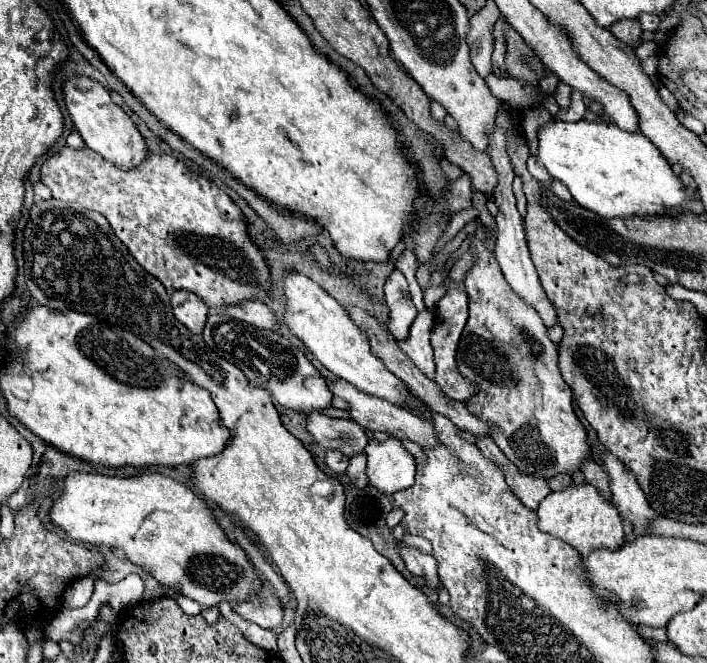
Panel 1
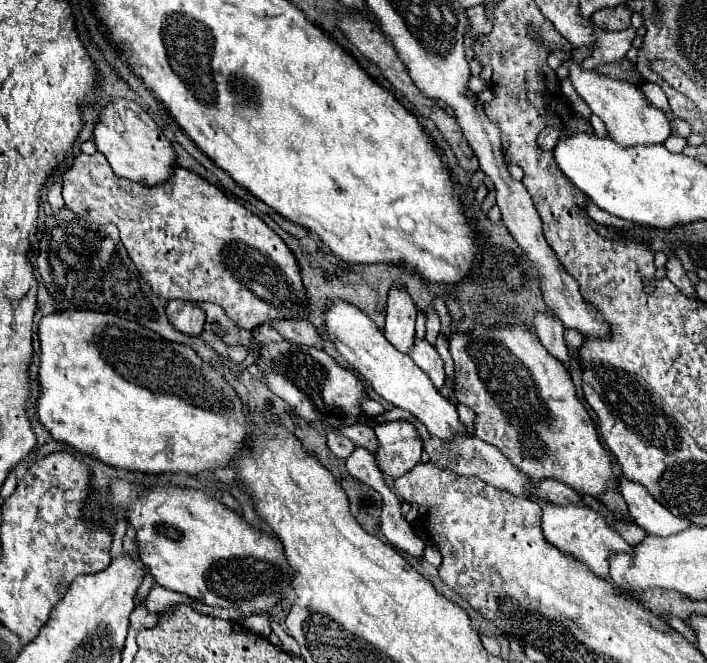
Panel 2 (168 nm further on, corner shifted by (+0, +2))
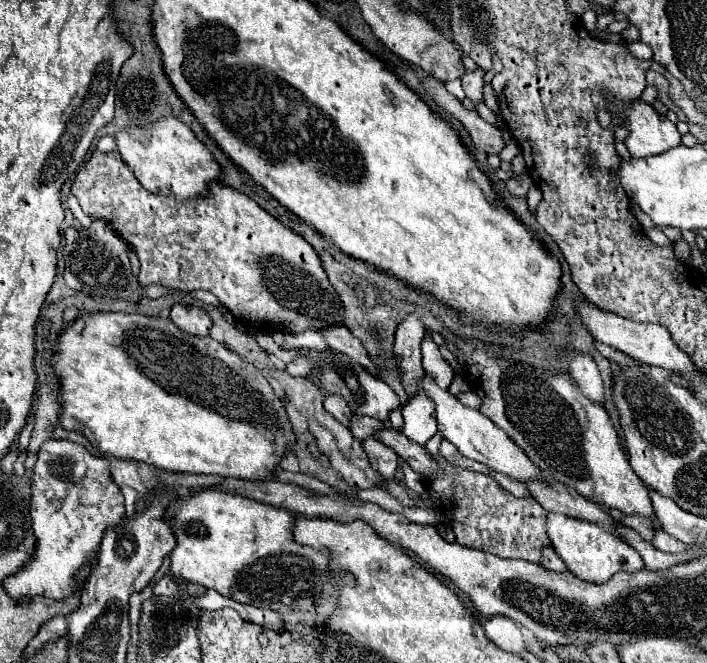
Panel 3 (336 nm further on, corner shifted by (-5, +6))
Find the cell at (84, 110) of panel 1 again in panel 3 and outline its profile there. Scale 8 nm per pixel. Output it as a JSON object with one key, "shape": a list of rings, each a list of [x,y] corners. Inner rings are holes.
{"shape":[[[160,118],[146,128],[124,128],[114,138],[118,154],[134,172],[138,182],[150,192],[188,200],[204,194],[208,182],[216,182],[220,176],[220,166],[212,154],[196,140],[194,132],[176,118]]]}

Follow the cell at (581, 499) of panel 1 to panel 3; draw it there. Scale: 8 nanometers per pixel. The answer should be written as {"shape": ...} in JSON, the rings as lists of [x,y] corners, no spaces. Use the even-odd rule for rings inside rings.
{"shape":[[[550,512],[548,522],[546,522],[546,530],[548,530],[548,536],[552,540],[556,554],[564,560],[568,572],[578,576],[580,580],[604,584],[616,572],[622,572],[622,570],[636,572],[636,570],[644,568],[640,554],[632,546],[628,546],[624,540],[620,540],[618,536],[600,528],[594,522],[584,522],[584,520],[578,520],[578,518],[570,518],[570,516],[564,516],[564,514],[552,514]]]}

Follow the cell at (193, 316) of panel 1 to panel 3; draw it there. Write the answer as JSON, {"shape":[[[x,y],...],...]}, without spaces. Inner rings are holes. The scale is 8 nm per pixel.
{"shape":[[[174,304],[170,318],[182,332],[194,334],[194,336],[206,336],[212,328],[212,320],[210,320],[208,312],[202,308],[196,308],[196,306],[188,308],[182,304]]]}

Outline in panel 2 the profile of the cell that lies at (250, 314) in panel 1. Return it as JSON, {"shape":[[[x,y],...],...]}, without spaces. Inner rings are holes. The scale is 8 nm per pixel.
{"shape":[[[283,320],[283,322],[273,322],[273,328],[289,342],[303,344],[303,346],[315,346],[323,348],[323,340],[317,332],[317,328],[307,322],[307,320]]]}

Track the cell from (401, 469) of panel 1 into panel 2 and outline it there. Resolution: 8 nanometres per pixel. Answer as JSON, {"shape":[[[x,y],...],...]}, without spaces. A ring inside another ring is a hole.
{"shape":[[[381,422],[375,424],[375,434],[379,438],[379,450],[375,458],[385,474],[399,478],[403,472],[409,472],[421,460],[423,440],[419,438],[419,432],[413,422]]]}

